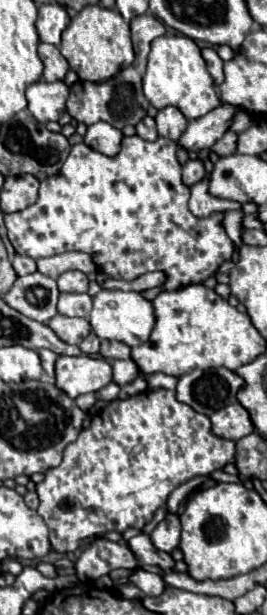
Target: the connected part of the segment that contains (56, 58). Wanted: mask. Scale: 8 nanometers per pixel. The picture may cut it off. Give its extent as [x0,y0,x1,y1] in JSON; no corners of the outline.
[38,44,68,82]

